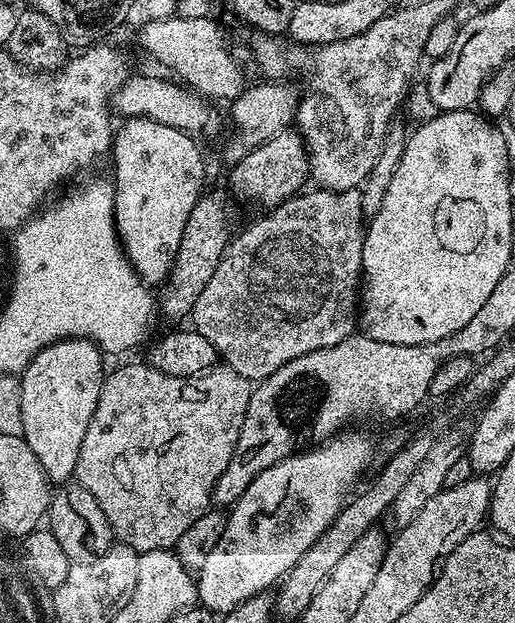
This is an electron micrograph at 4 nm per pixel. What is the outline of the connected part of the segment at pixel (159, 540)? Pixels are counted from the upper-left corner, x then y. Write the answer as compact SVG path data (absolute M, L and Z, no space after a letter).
M134 362L131 366L122 366L105 375L100 388L100 400L96 400L96 412L92 412L92 420L88 420L88 432L84 432L84 440L80 444L80 456L76 460L74 478L77 485L83 486L92 496L96 496L96 504L104 512L110 525L110 531L123 546L131 546L139 554L153 550L168 550L177 547L180 536L184 536L187 528L192 528L200 516L211 509L216 480L220 480L224 468L228 468L228 460L232 460L232 448L236 448L236 440L240 440L240 428L244 428L244 416L248 412L248 400L252 384L244 376L229 368L207 370L205 374L193 378L177 378L160 372L149 364Z

